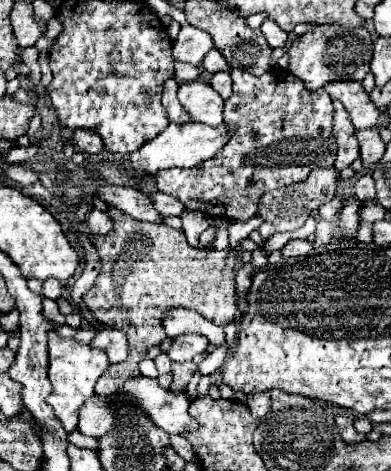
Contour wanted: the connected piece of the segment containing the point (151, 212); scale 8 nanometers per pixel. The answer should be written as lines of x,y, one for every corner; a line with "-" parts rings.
128,186
100,188
98,196
102,200
106,200
106,204
120,208
122,212
130,214
136,220
146,220
146,222
156,222
156,224
160,224
164,220
164,216
154,208
150,196
142,194
136,188
128,188

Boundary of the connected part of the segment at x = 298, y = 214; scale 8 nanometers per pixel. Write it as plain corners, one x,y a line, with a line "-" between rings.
318,168
316,172
310,172
308,180
304,180
300,184
292,184
288,188
280,188
276,192
266,192
260,198
258,214
266,222
274,224
278,232
292,232
296,228
302,228
310,214
314,214
322,204
330,202
336,196
338,184
340,184
340,172
336,168

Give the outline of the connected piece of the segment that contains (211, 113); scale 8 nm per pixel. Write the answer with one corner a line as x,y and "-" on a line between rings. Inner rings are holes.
192,80
180,84
178,100
190,112
192,120
204,122
208,126
222,124
224,100
208,82

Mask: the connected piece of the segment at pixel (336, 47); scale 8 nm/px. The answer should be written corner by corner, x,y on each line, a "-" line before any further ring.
312,26
306,34
298,36
290,46
290,66
294,76
304,80
308,90
318,90
326,82
334,80
364,80
370,72
370,60
374,50
374,36
366,26
342,28
342,26

